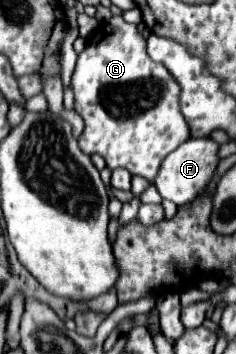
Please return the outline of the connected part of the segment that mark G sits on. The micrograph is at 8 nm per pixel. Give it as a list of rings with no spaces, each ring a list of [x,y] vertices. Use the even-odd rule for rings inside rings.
[[[112,16],[108,22],[88,38],[86,48],[78,54],[78,62],[72,74],[74,90],[74,110],[84,118],[84,132],[78,138],[80,150],[84,154],[100,154],[108,168],[126,168],[130,174],[154,180],[162,160],[182,142],[190,138],[190,128],[180,112],[180,84],[172,80],[172,74],[148,58],[146,38],[138,32],[136,24],[124,22],[122,16]]]

